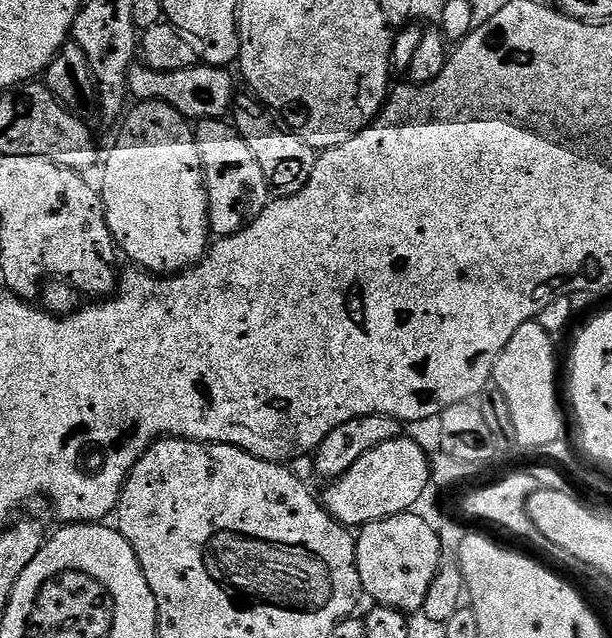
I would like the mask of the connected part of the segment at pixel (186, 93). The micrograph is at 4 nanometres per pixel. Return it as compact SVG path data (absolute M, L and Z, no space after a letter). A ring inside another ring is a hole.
M134 63L127 75L127 87L129 96L135 102L159 101L172 107L181 117L193 119L195 122L222 119L231 112L236 96L230 72L229 68L205 63L180 71L156 71L145 63Z

